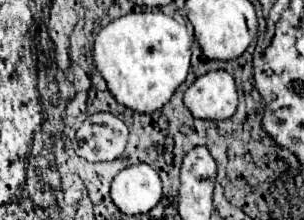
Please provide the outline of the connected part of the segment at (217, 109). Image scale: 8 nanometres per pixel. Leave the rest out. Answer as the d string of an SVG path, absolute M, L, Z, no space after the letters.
M213 70L199 76L185 92L185 106L195 118L231 118L237 108L237 88L233 76L225 70Z

